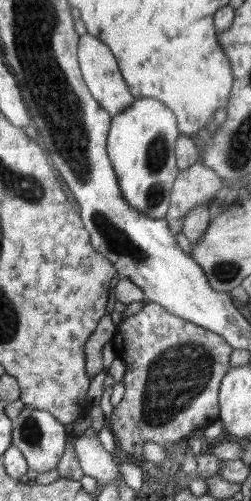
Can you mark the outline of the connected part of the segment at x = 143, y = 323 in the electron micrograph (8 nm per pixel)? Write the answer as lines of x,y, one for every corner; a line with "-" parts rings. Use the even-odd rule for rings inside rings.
145,301
144,307
137,314
117,324
111,342
116,357
121,358
126,366
123,377
125,396
122,402
114,407
109,420
119,458
138,462
149,468
143,456
145,439
163,447
167,444
173,446
184,437
192,436
195,430
207,428
220,418
218,390
225,373
231,368
229,356
233,349
221,336
171,314
154,301

